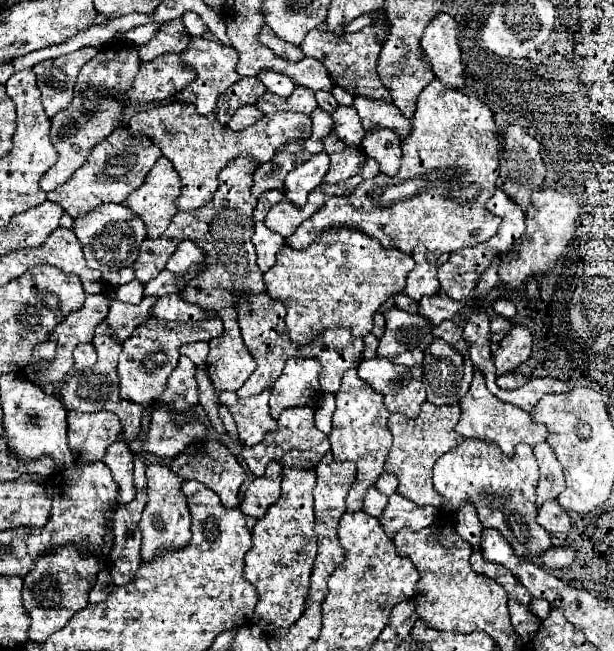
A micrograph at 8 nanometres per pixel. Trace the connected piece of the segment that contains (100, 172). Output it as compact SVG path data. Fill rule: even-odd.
M120 126L114 130L108 138L92 146L86 162L72 174L70 182L64 182L62 186L48 192L48 200L58 202L74 220L86 216L96 206L106 202L124 202L130 192L134 192L142 182L144 176L154 166L156 158L160 156L160 150L144 136L132 136L126 126Z

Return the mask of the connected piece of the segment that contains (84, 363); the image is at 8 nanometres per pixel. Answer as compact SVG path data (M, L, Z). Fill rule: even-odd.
M78 344L74 350L74 368L80 370L88 370L96 364L96 350L92 344Z

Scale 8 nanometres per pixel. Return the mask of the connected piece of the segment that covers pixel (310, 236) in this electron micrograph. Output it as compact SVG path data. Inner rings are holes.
M434 78L418 96L412 134L402 140L400 172L396 176L378 174L356 186L348 196L332 196L286 240L286 244L306 248L328 228L348 226L384 242L384 246L396 246L404 252L412 252L418 242L424 242L428 258L436 262L444 252L456 252L486 242L500 226L500 218L486 210L486 202L494 194L494 182L498 178L496 130L492 112L484 102L460 90L452 90ZM408 180L420 182L416 196L384 202L382 194L388 186L398 186Z

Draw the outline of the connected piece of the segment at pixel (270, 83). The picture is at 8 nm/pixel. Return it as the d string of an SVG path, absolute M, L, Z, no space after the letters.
M262 70L262 72L256 74L256 76L262 80L262 84L266 86L268 92L278 94L278 96L282 96L282 98L290 96L292 90L296 88L296 82L294 82L290 76L280 74L280 72L274 72L274 70Z

